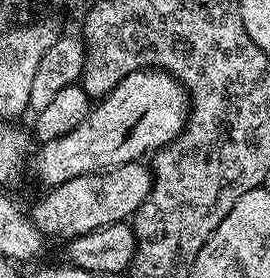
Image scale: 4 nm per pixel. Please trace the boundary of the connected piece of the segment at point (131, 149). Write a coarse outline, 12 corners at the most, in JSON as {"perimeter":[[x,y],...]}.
{"perimeter":[[128,73],[64,137],[33,152],[49,189],[166,147],[190,96]]}

